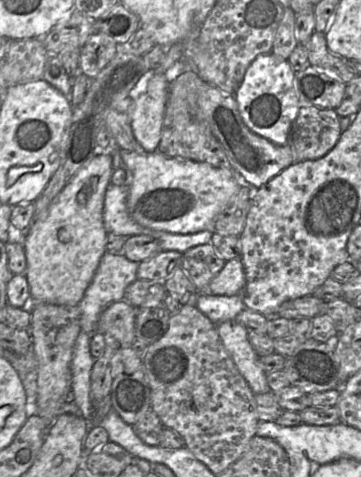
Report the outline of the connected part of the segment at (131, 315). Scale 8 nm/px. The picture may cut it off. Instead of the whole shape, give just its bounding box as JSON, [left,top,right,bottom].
[97,300,136,348]

